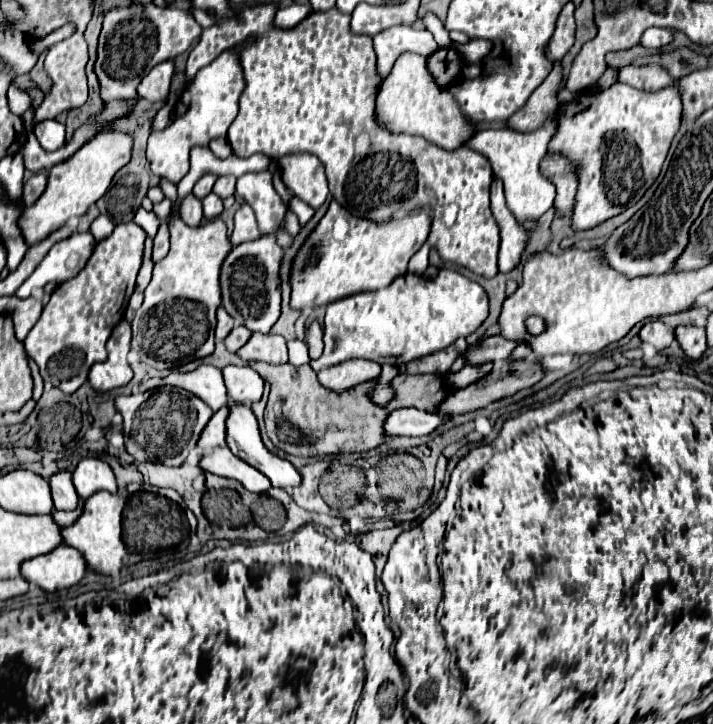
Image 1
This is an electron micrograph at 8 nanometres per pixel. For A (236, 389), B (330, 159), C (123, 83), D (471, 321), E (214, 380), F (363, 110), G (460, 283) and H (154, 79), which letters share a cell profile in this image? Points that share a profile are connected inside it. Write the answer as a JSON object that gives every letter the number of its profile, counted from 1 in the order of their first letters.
{"A":1,"B":2,"C":3,"D":4,"E":5,"F":2,"G":4,"H":6}

